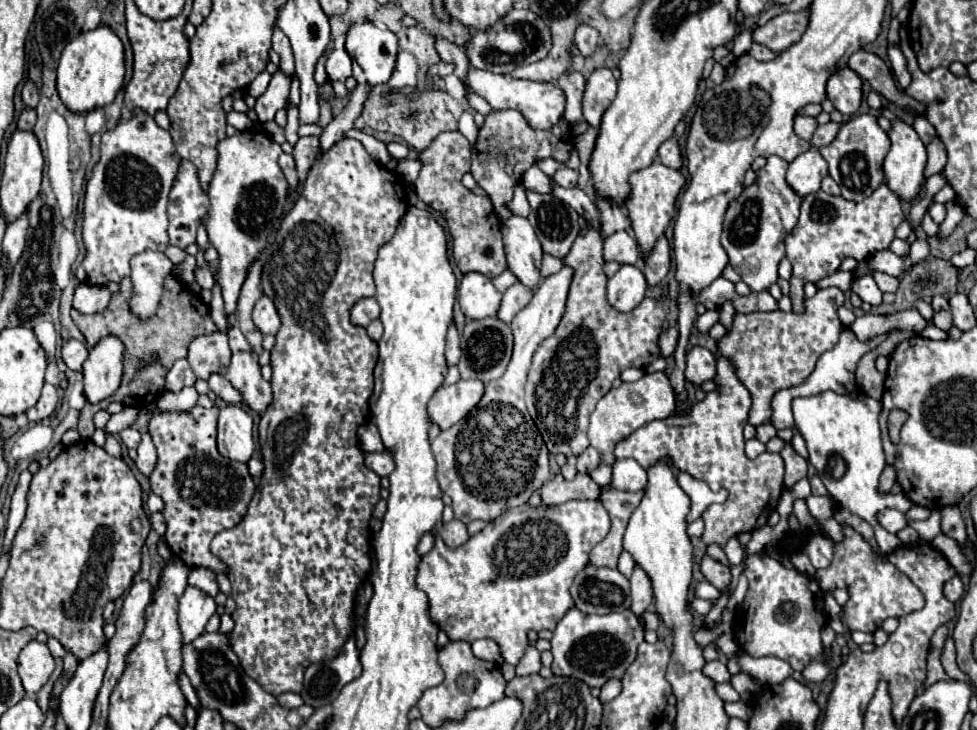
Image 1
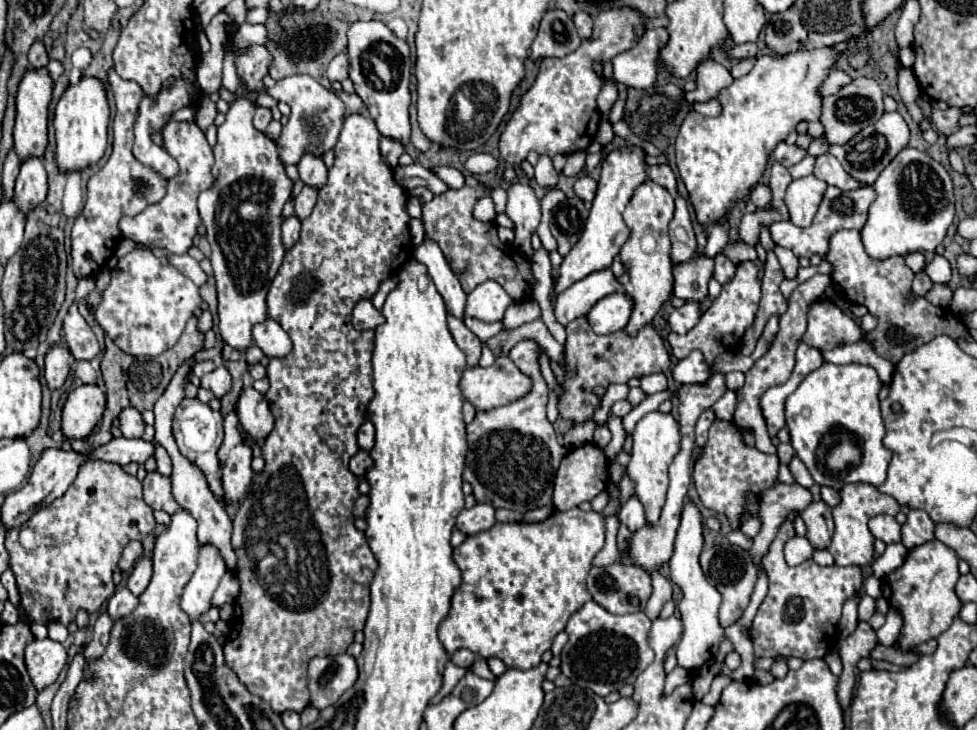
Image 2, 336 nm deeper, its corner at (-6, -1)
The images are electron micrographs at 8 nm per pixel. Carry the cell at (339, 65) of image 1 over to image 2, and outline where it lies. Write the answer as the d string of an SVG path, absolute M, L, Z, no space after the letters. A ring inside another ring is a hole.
M342 52L342 54L338 54L338 56L330 62L330 66L328 66L328 78L330 78L332 82L334 82L334 80L342 82L342 80L348 78L348 68L350 68L350 64L348 64L348 54Z

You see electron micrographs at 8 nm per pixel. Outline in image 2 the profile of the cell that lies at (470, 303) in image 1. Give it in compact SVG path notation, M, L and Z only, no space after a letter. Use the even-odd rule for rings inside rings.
M488 280L488 282L476 286L468 294L466 316L492 324L492 322L498 322L504 318L504 312L510 304L512 304L512 298L504 292L504 288L498 282Z

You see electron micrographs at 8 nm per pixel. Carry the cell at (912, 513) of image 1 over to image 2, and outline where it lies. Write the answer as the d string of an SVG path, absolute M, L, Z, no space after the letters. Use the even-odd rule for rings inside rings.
M910 510L908 520L902 526L902 544L910 550L930 540L934 540L934 522L924 510Z

